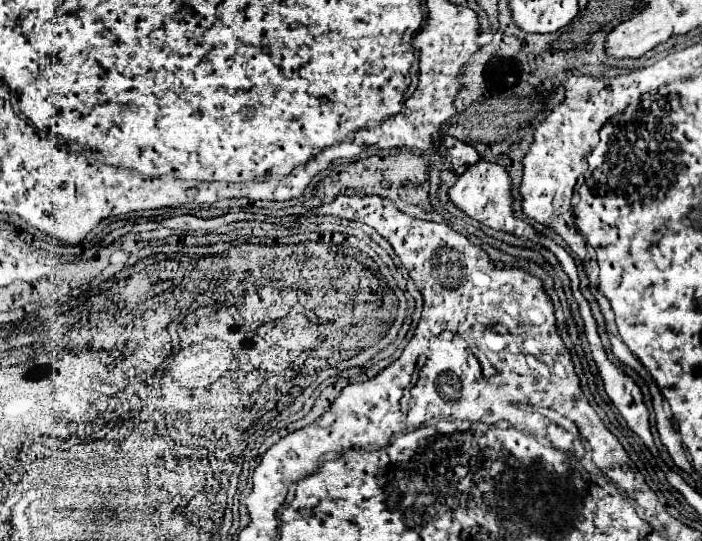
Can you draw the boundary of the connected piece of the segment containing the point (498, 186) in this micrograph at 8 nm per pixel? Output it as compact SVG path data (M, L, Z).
M480 160L476 164L472 164L458 180L456 184L448 190L450 194L450 200L454 202L454 206L458 206L460 210L464 210L470 218L494 228L494 230L508 230L516 236L524 236L528 240L534 240L534 242L544 242L546 238L542 234L538 234L534 230L532 224L528 222L522 222L518 218L514 218L514 210L512 210L512 178L510 178L510 172L500 166L500 164L494 164L494 162L486 162L486 160Z

